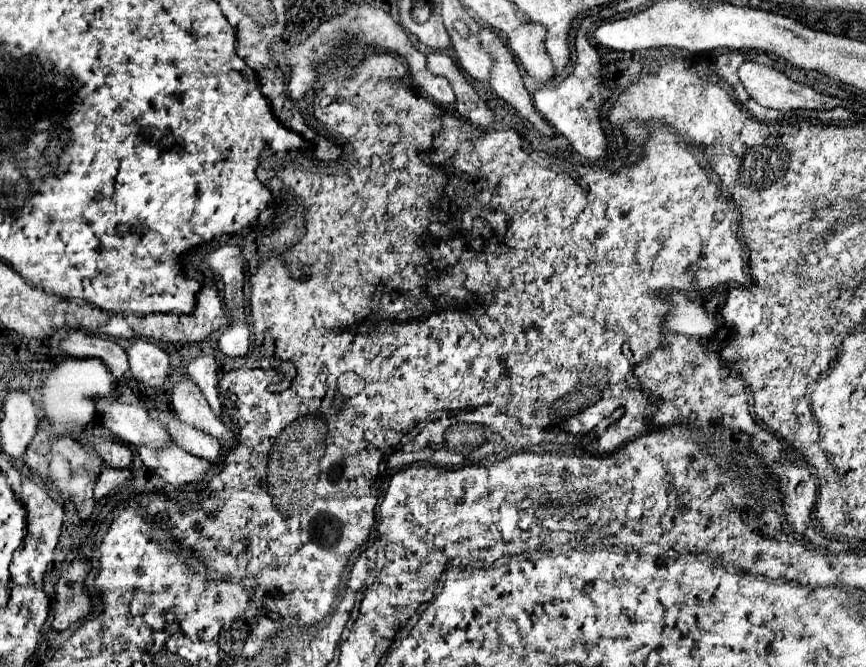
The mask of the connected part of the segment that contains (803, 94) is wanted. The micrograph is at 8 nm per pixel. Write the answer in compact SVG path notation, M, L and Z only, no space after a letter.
M747 61L739 67L739 81L743 83L745 91L751 95L751 99L755 99L759 105L769 107L769 109L779 109L779 111L795 111L795 109L835 109L841 107L841 99L817 93L815 89L803 85L803 83L795 83L791 79L787 79L781 71L771 69L767 65L759 65L753 61Z

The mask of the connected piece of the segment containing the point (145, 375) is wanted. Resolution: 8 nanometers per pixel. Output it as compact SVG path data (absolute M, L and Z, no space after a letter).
M137 339L131 343L131 347L127 349L127 355L129 355L129 375L135 377L137 381L141 381L143 385L147 387L161 387L169 377L171 377L171 363L169 363L169 357L167 353L155 345L155 343L149 343L147 339Z

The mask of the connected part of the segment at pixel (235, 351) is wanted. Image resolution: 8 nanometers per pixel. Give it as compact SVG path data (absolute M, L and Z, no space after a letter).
M225 331L221 335L221 353L227 357L243 357L249 351L249 335L243 331Z

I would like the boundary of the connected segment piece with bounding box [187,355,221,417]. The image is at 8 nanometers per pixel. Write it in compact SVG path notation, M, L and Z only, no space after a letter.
M201 355L193 359L187 365L189 377L195 381L195 385L201 389L205 395L209 407L217 417L221 417L221 401L219 401L219 391L217 391L217 363L209 355Z

